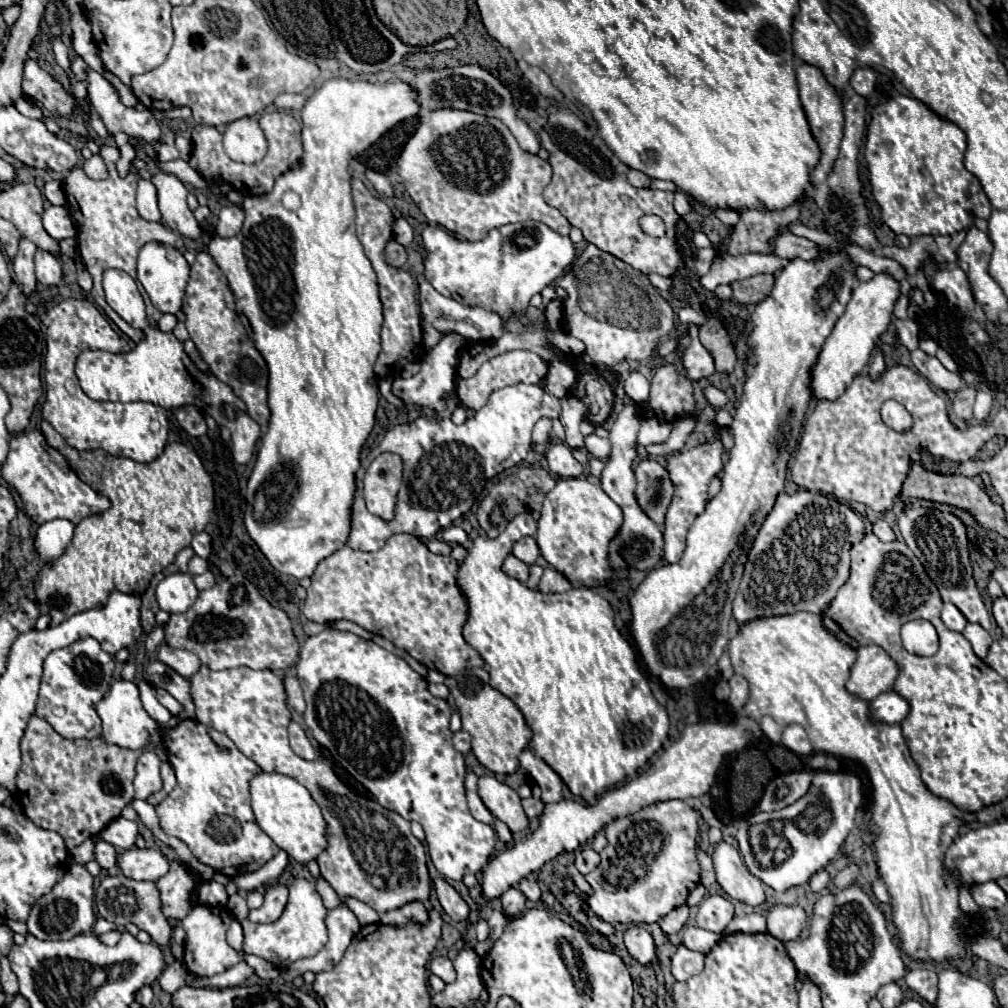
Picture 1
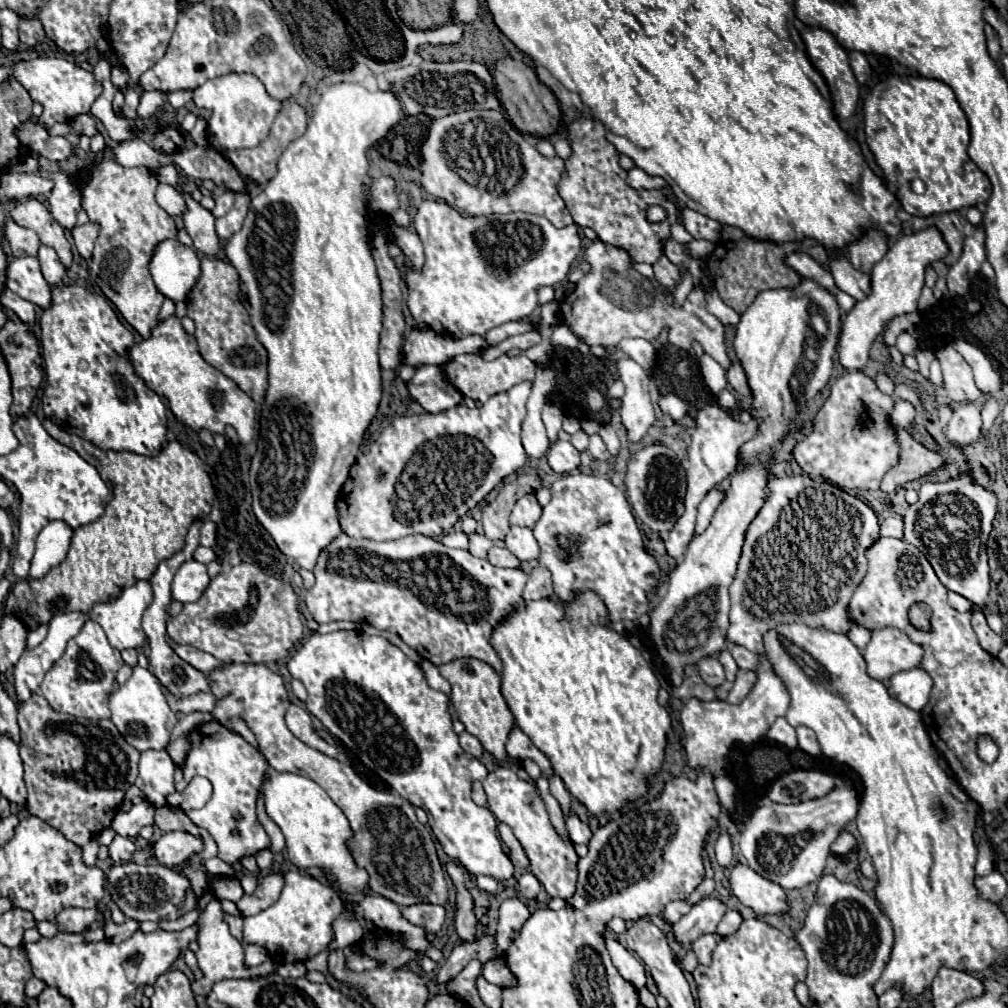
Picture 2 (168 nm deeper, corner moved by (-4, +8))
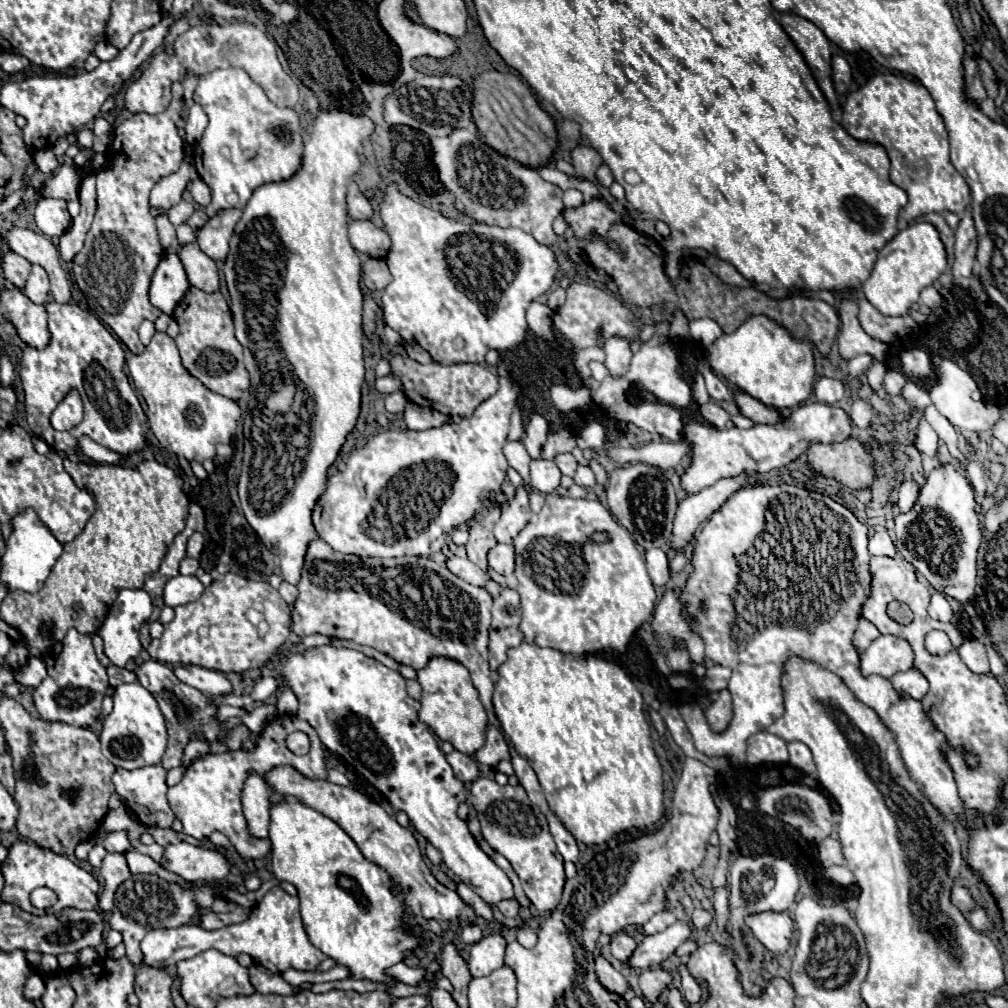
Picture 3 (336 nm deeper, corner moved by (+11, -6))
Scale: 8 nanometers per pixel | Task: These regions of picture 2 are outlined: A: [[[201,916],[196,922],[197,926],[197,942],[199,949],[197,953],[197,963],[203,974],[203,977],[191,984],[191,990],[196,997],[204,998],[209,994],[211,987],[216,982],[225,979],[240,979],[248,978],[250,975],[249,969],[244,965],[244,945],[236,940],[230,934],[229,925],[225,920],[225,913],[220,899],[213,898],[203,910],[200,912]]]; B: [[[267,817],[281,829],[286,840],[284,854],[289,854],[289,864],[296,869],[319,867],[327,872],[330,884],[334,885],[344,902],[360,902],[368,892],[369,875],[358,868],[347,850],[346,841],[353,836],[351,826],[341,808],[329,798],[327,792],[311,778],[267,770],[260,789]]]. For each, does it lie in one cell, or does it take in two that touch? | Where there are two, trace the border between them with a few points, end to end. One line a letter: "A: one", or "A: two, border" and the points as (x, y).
A: one
B: one

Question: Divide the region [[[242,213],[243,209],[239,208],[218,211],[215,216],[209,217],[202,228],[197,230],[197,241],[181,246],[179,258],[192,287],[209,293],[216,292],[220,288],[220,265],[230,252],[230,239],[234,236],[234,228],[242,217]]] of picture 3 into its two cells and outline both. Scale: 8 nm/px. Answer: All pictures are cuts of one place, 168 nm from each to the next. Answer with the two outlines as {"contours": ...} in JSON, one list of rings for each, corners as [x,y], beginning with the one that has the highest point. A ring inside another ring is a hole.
{"contours":[[[[239,208],[218,211],[197,230],[196,237],[200,250],[220,265],[230,252],[230,239],[234,236],[234,228],[242,217],[242,213],[243,209]]],[[[197,241],[181,246],[179,258],[192,287],[209,293],[220,288],[220,264],[206,256]]]]}

